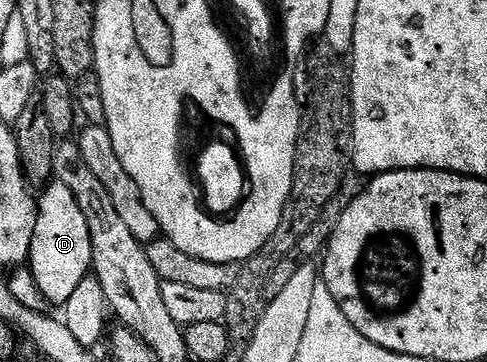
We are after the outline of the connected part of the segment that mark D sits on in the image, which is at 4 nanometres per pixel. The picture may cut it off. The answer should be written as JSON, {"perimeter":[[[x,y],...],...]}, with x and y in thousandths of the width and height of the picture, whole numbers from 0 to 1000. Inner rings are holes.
{"perimeter":[[[117,494],[107,497],[86,533],[78,547],[80,602],[76,638],[68,638],[60,740],[68,749],[68,771],[76,771],[76,793],[84,793],[84,815],[92,815],[107,845],[125,848],[142,815],[158,804],[158,782],[172,776],[191,743],[183,616],[175,616],[175,594],[158,550],[150,550],[150,528]]]}

